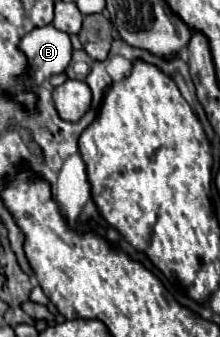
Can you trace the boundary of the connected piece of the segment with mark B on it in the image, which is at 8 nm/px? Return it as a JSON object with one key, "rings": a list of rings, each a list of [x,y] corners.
{"rings":[[[54,25],[38,27],[38,29],[30,31],[28,35],[24,35],[22,41],[20,41],[20,51],[24,51],[26,57],[28,57],[30,79],[36,85],[40,85],[44,79],[48,79],[54,73],[62,73],[70,65],[70,61],[72,61],[72,43],[70,43],[70,37],[64,31],[58,31]]]}

